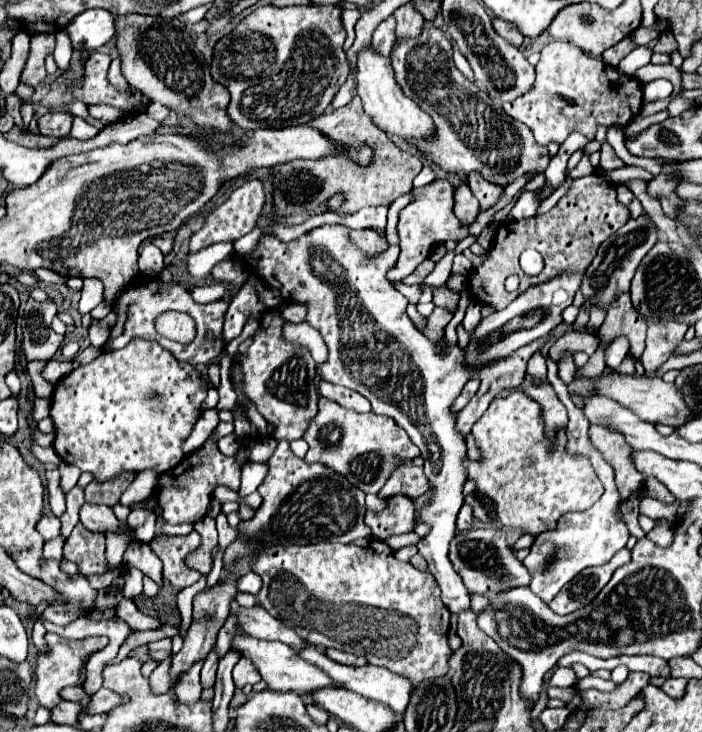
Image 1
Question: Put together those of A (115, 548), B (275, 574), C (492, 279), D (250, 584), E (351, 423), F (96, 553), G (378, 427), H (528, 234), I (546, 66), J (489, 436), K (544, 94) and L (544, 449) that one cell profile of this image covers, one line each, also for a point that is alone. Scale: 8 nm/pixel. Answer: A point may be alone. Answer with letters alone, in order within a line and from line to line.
A
B
C H
D
E G
F
I K
J L

